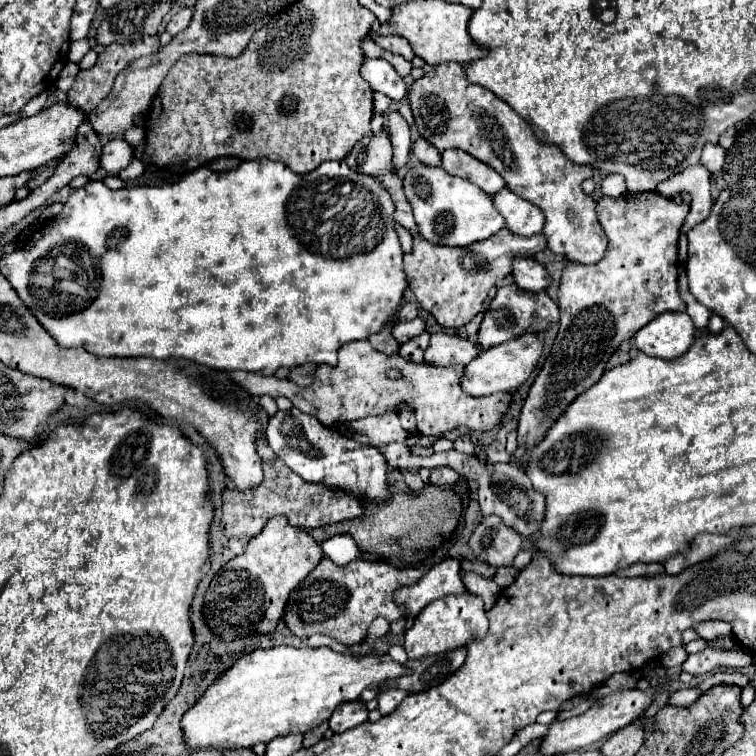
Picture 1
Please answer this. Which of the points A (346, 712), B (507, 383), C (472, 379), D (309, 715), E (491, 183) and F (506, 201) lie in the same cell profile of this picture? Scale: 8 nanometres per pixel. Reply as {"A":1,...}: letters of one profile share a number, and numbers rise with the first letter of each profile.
{"A":1,"B":2,"C":2,"D":3,"E":4,"F":5}

